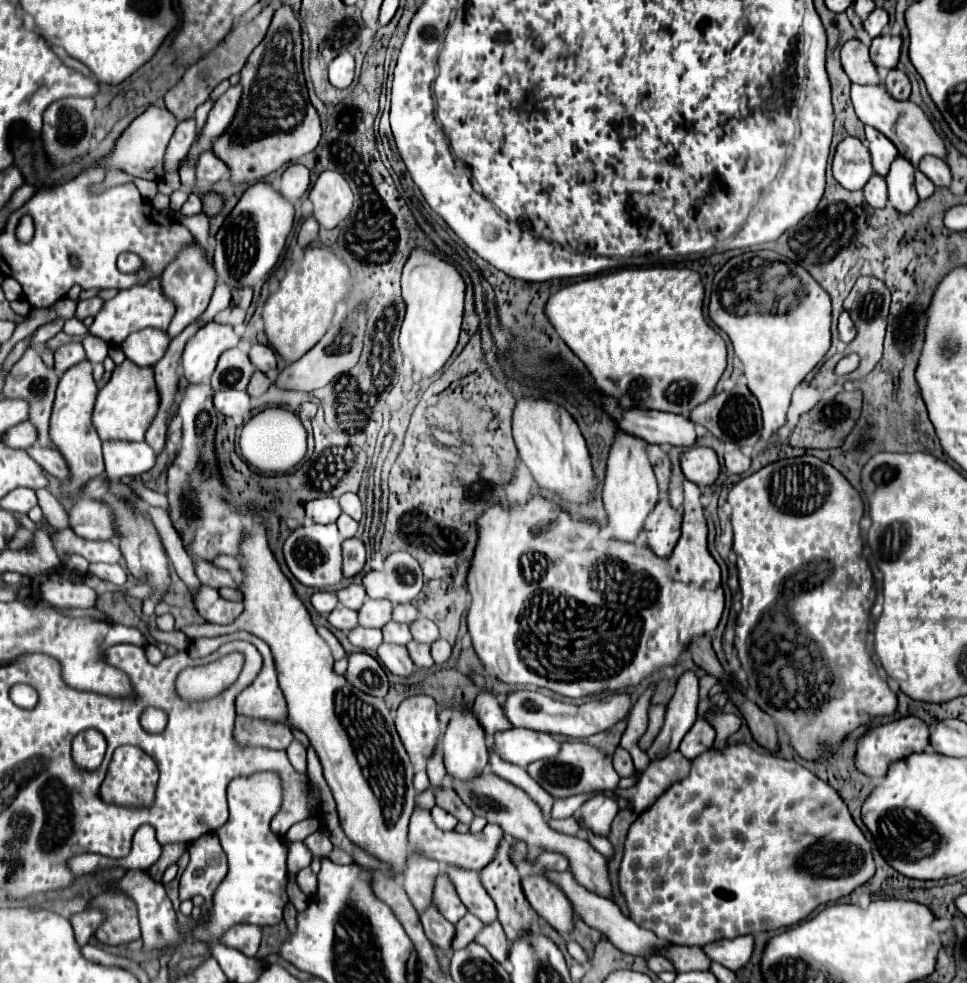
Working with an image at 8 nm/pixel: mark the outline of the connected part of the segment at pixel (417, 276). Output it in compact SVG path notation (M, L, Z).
M414 248L402 270L402 298L406 304L406 318L400 330L400 348L406 360L422 372L432 376L438 372L458 344L462 314L464 314L466 282L454 264L438 258L436 254Z

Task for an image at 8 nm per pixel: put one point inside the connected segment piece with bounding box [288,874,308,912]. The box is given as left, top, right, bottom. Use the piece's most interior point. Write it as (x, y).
(295, 894)

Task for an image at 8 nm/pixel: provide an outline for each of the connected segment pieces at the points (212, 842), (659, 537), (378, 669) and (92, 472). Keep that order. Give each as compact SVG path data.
M204 834L188 844L190 864L180 878L180 900L188 900L194 894L206 898L202 906L202 916L208 916L214 888L222 882L228 872L226 854L214 834Z
M664 494L644 524L646 544L658 556L668 556L680 538L680 524L682 524L682 512L672 508L668 496Z
M354 652L348 656L348 670L346 670L346 680L356 686L358 690L370 694L370 696L386 696L388 692L388 676L380 662L372 658L366 652Z
M82 360L80 364L64 372L56 390L56 402L54 402L52 420L50 420L50 436L54 444L58 446L60 454L66 458L70 472L72 472L72 478L64 482L62 490L74 496L80 496L80 490L88 480L104 474L100 438L92 424L92 410L94 410L96 394L98 394L98 386L92 378L92 362L88 360Z

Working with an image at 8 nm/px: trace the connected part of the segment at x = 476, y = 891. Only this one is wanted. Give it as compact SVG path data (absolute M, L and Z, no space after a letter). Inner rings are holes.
M446 866L444 872L450 876L450 880L456 886L458 896L462 898L464 906L468 908L468 912L472 912L476 918L480 918L484 924L490 924L496 920L498 912L496 912L496 904L494 900L488 896L488 892L484 890L484 886L480 884L480 876L478 872L472 870L462 870L462 868L454 868L454 866Z

